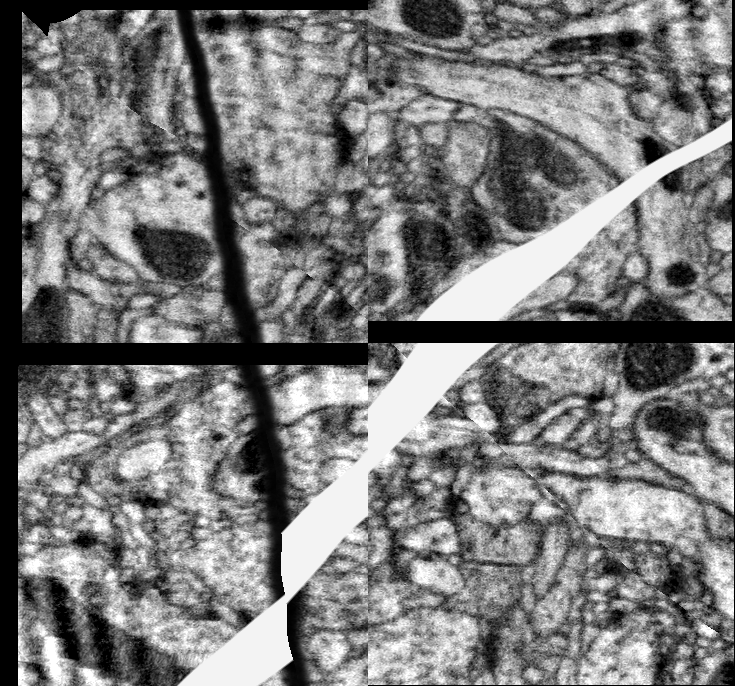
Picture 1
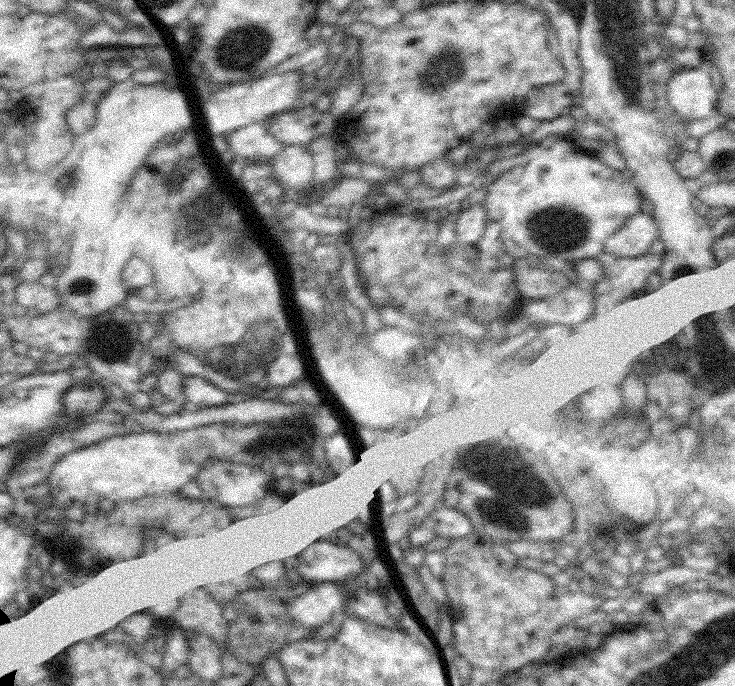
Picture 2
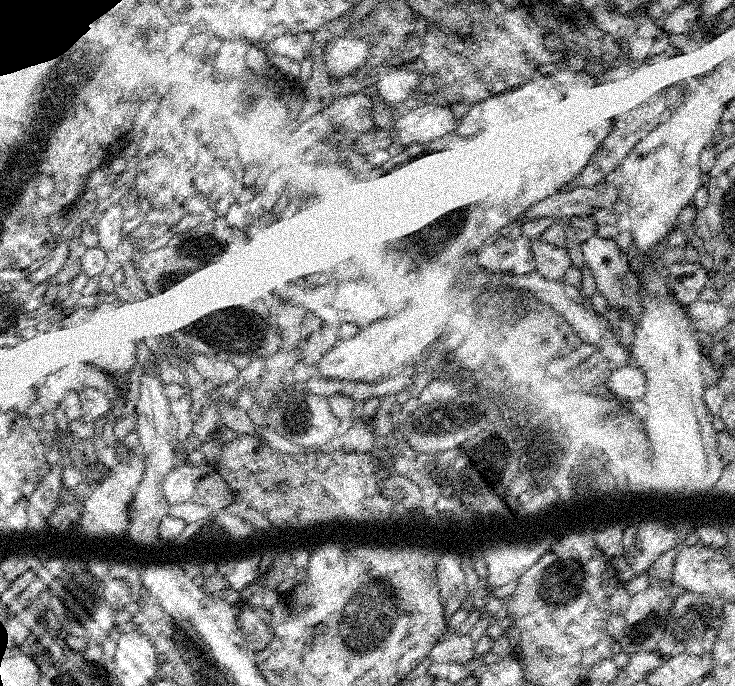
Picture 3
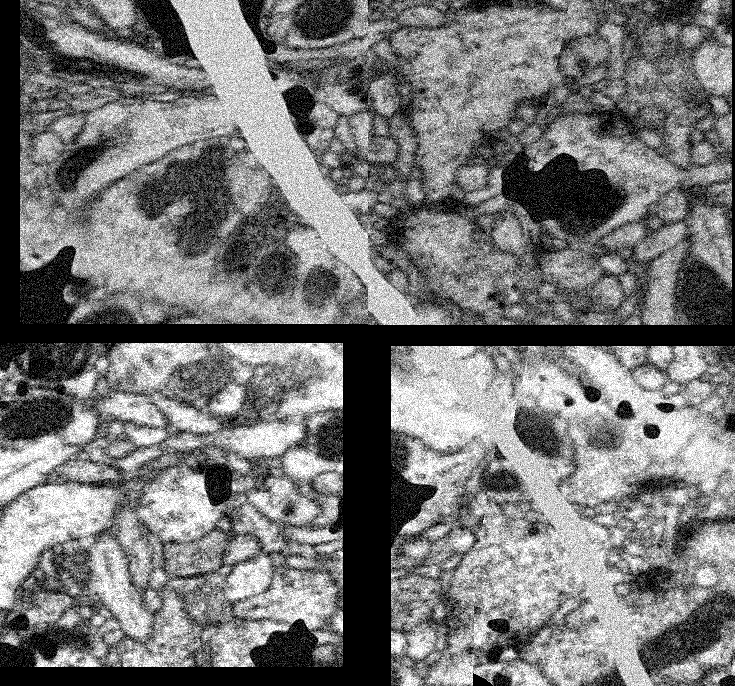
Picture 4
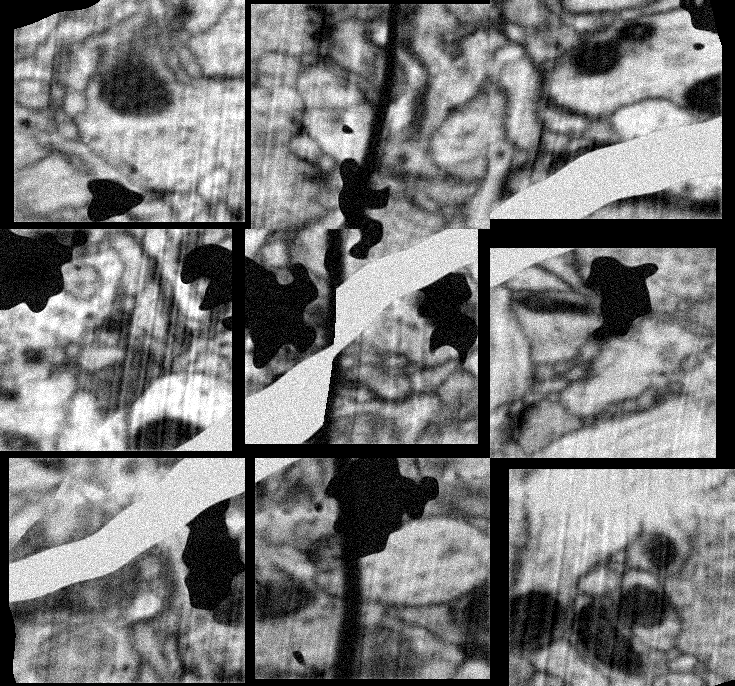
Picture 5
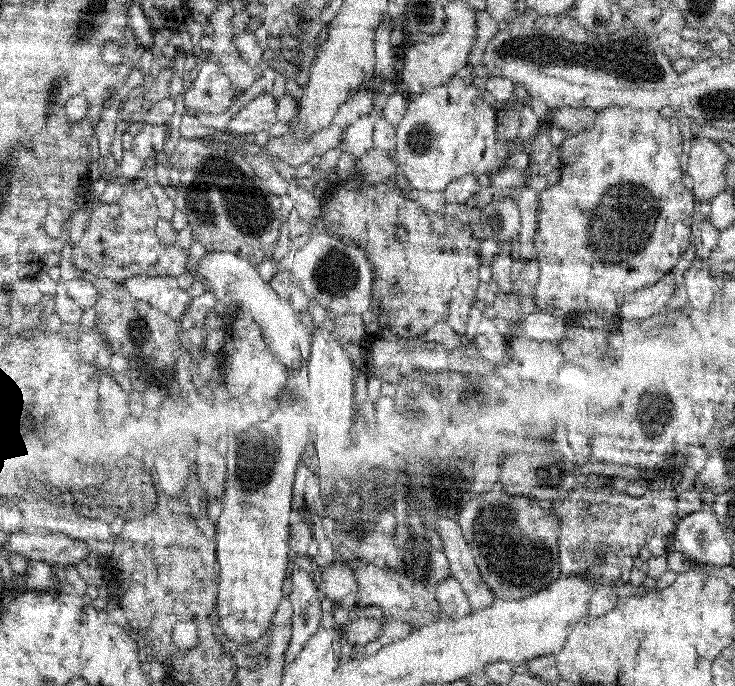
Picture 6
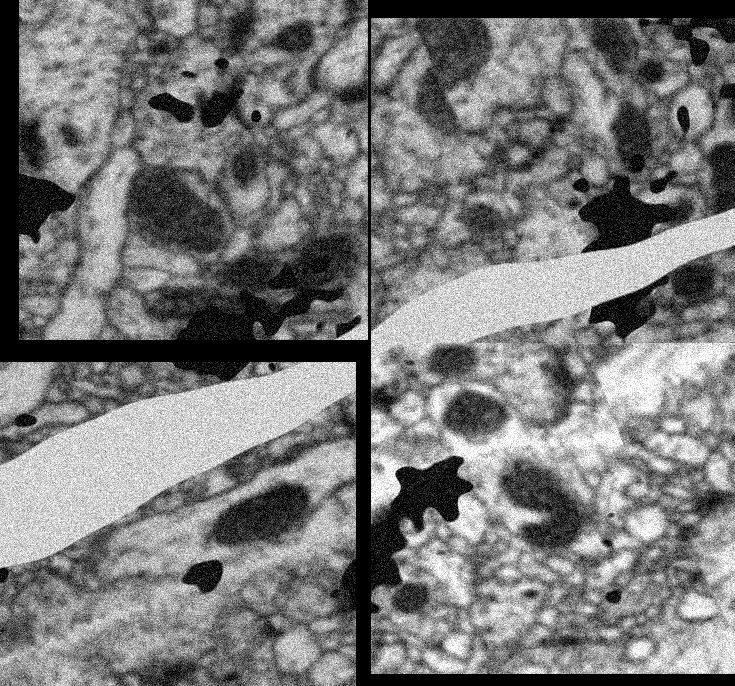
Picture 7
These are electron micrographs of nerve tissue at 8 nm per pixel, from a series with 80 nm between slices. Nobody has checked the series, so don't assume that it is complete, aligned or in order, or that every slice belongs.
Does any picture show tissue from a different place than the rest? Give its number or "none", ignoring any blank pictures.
5

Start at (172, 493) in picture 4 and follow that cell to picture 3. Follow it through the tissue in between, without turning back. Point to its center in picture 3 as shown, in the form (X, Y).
(433, 121)

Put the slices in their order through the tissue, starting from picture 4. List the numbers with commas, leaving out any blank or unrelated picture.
4, 1, 2, 3, 6, 7

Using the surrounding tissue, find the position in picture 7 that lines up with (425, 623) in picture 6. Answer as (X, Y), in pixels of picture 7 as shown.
(118, 303)

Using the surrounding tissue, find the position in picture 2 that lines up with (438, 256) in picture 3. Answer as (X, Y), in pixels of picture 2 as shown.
(274, 420)

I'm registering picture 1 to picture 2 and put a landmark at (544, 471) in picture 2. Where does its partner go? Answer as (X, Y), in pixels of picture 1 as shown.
(226, 449)

